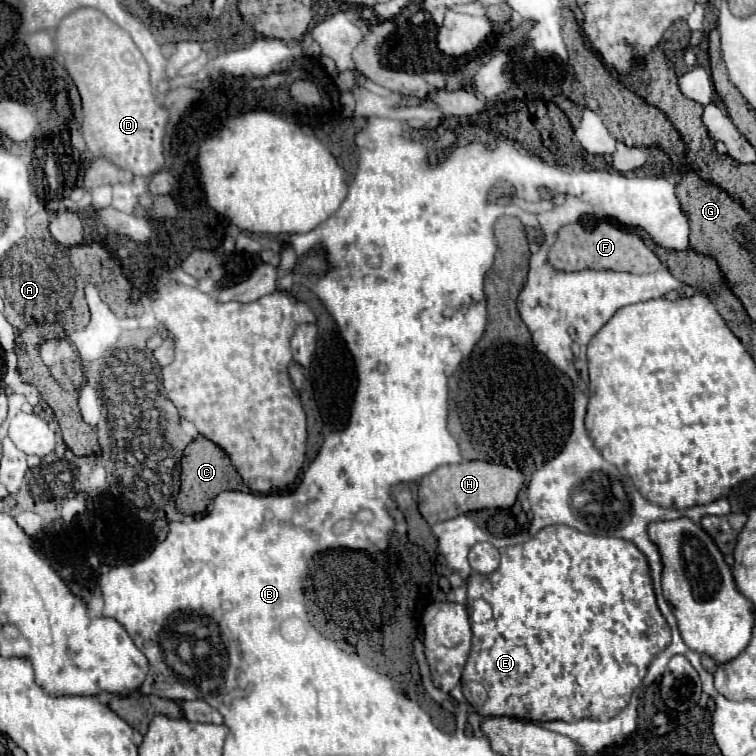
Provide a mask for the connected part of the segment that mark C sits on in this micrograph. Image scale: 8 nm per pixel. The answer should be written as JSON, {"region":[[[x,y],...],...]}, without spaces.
{"region":[[[198,435],[184,449],[184,457],[182,457],[182,485],[180,485],[180,493],[176,497],[176,509],[180,513],[200,515],[200,513],[204,513],[208,509],[210,501],[222,489],[242,489],[242,491],[248,491],[248,487],[244,485],[244,481],[238,475],[236,467],[230,463],[230,457],[216,443],[212,443],[204,435]]]}

